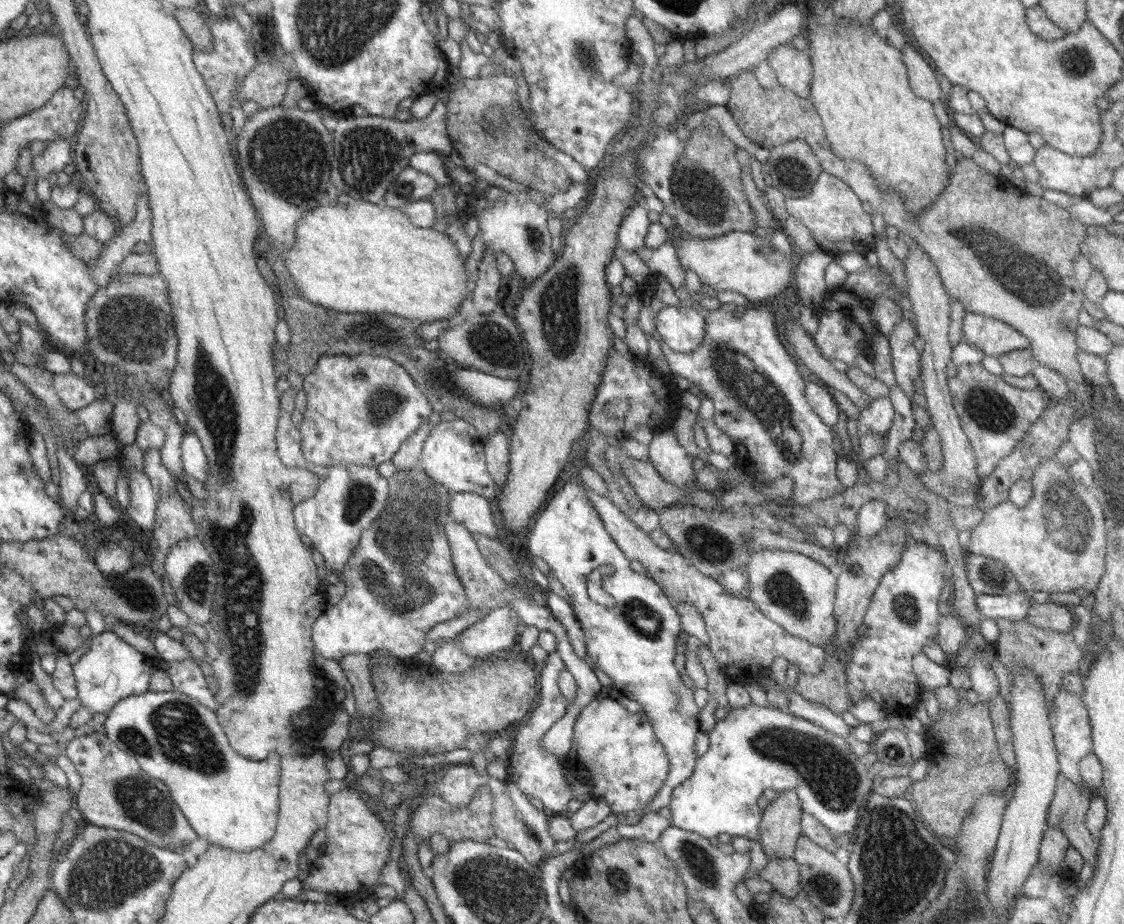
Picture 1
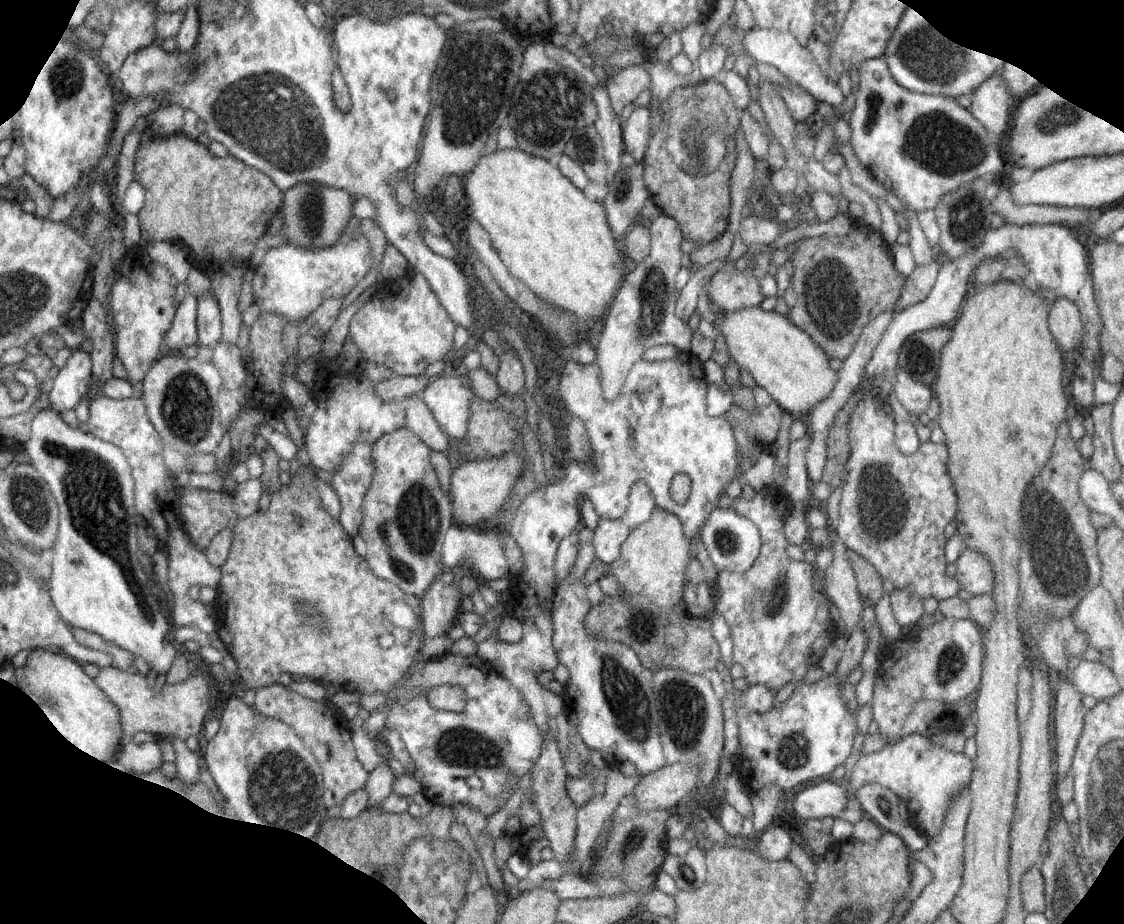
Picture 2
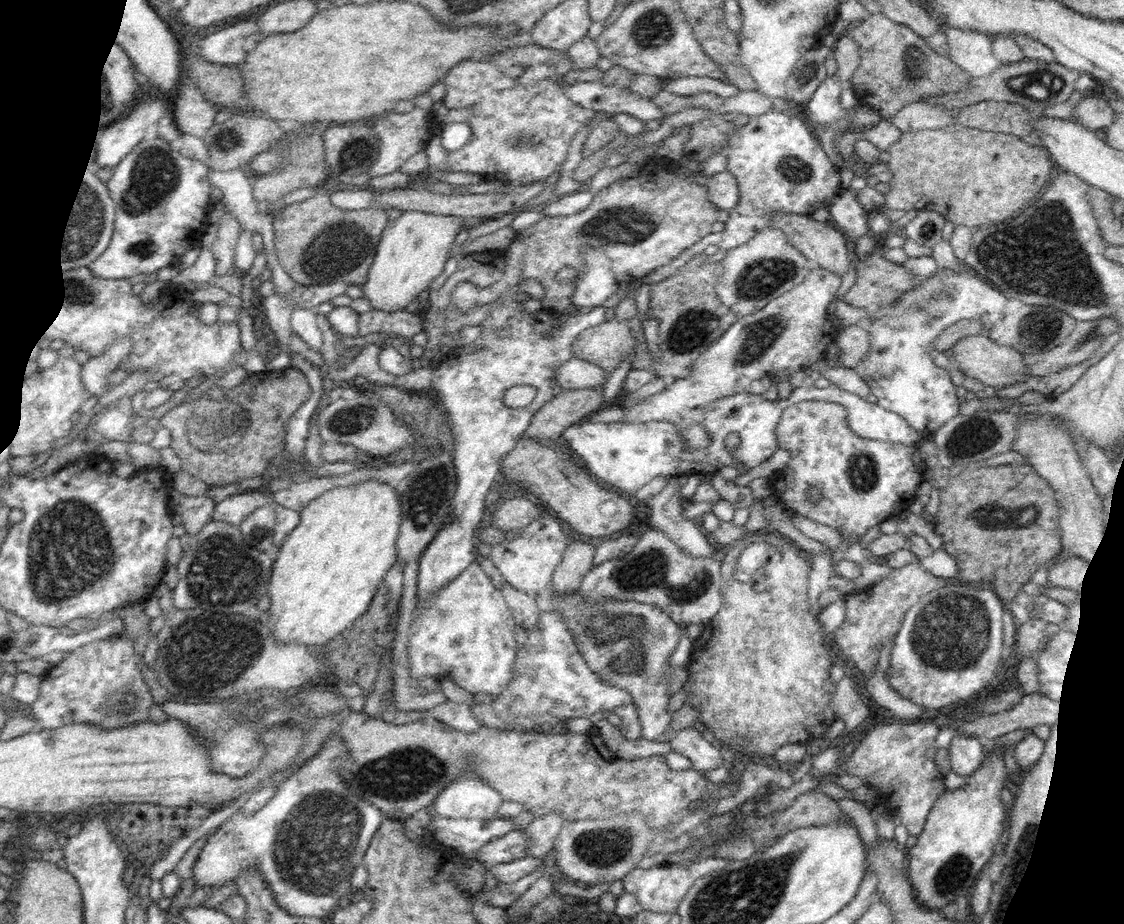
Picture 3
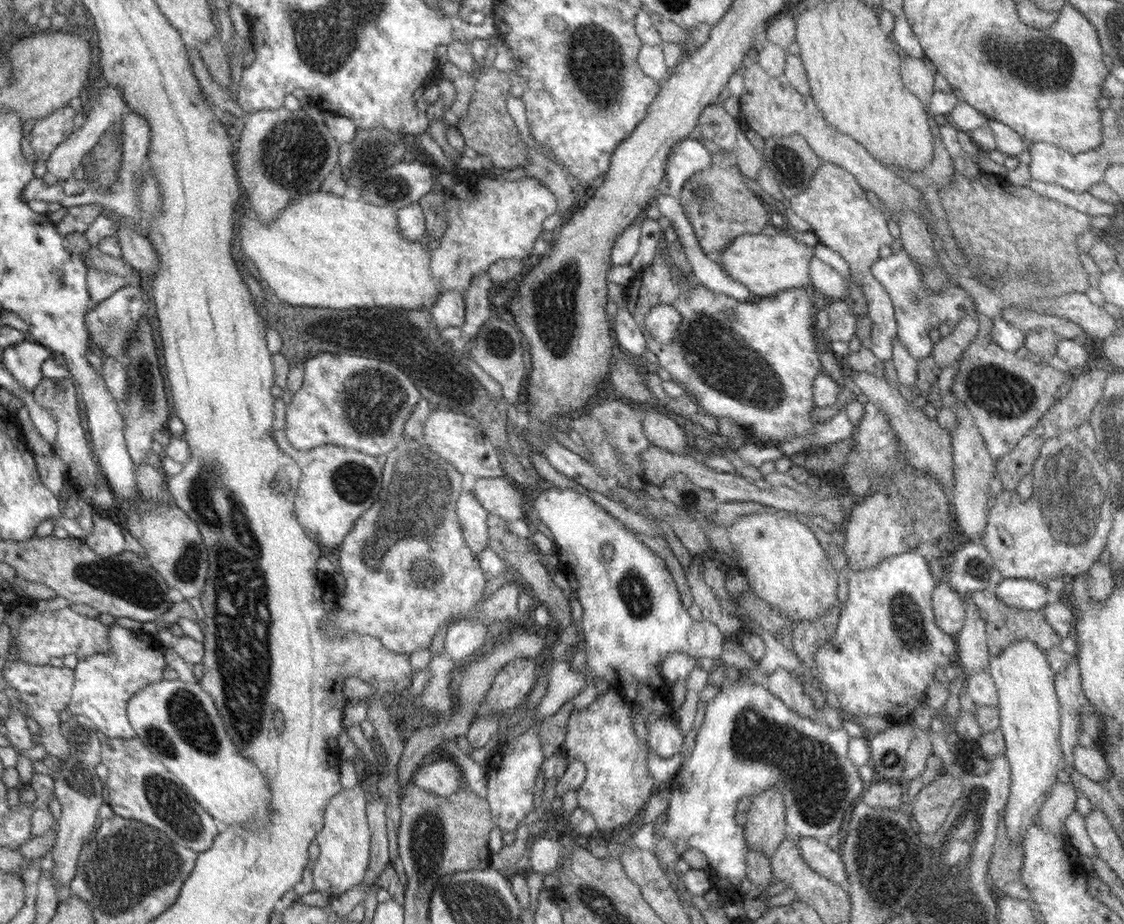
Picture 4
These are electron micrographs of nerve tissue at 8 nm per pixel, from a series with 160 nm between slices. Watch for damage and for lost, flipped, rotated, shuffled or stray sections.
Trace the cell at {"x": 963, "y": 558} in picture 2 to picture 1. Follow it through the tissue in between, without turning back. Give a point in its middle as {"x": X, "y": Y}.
{"x": 994, "y": 339}

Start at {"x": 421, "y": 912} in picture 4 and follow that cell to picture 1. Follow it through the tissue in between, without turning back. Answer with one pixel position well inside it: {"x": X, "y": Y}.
{"x": 476, "y": 822}

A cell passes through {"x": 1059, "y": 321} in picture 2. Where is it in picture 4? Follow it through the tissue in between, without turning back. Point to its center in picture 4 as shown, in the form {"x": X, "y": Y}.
{"x": 915, "y": 75}

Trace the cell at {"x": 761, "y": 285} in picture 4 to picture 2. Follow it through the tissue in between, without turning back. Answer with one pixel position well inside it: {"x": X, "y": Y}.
{"x": 786, "y": 363}

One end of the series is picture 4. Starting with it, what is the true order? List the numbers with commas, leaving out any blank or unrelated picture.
4, 1, 3, 2

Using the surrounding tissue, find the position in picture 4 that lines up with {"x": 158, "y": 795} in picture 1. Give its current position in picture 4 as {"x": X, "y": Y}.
{"x": 175, "y": 785}

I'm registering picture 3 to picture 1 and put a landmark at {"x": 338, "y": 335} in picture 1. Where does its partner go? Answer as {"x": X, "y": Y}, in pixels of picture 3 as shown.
{"x": 381, "y": 636}

